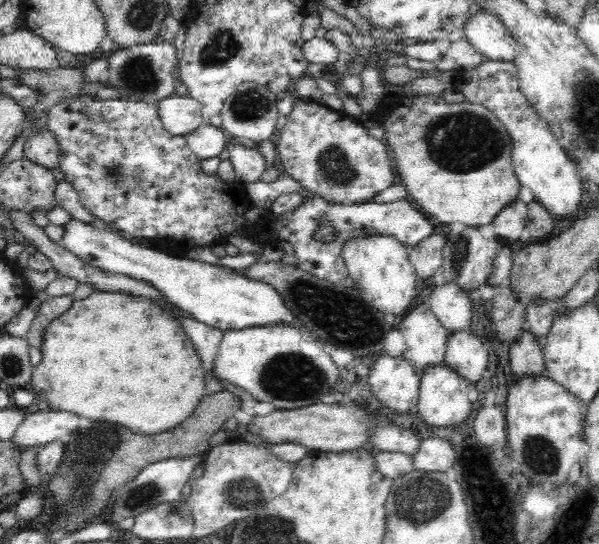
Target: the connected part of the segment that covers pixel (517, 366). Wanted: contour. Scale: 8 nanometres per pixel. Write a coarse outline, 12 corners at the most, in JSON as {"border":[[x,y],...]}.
{"border":[[527,327],[510,345],[516,380],[545,372],[541,341]]}

